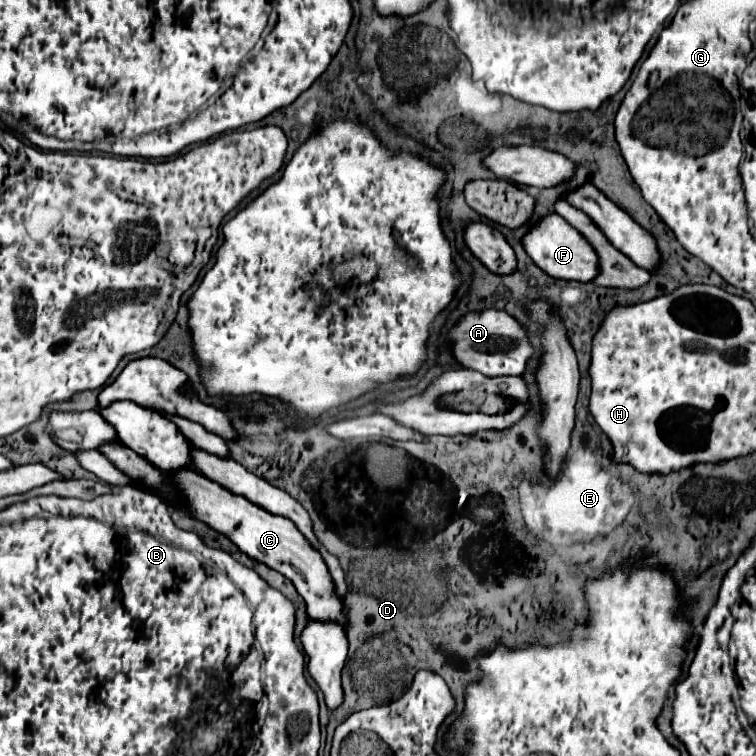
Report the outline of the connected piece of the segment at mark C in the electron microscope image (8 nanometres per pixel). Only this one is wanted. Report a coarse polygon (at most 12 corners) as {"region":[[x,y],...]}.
{"region":[[189,468],[195,518],[291,580],[311,618],[345,626],[319,552],[291,520]]}

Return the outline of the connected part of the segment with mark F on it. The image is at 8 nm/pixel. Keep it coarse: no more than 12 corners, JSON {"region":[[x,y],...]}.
{"region":[[559,214],[541,216],[523,248],[553,278],[591,282],[597,254]]}

